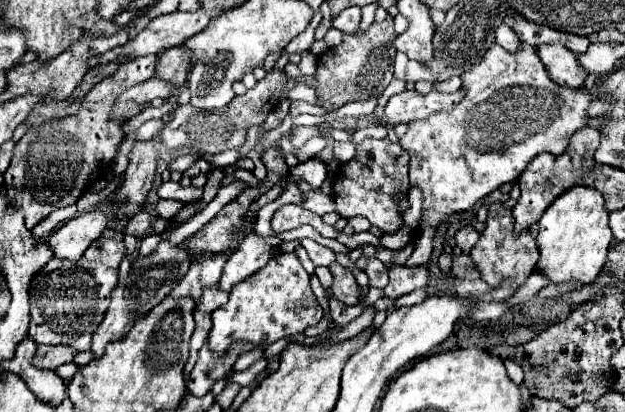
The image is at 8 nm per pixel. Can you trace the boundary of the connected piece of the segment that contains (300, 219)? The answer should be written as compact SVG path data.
M283 205L275 211L273 219L271 219L271 229L275 233L283 233L289 229L297 229L301 225L311 225L315 231L319 231L323 237L331 237L335 239L339 235L339 231L331 225L325 225L319 215L299 207L299 205Z

